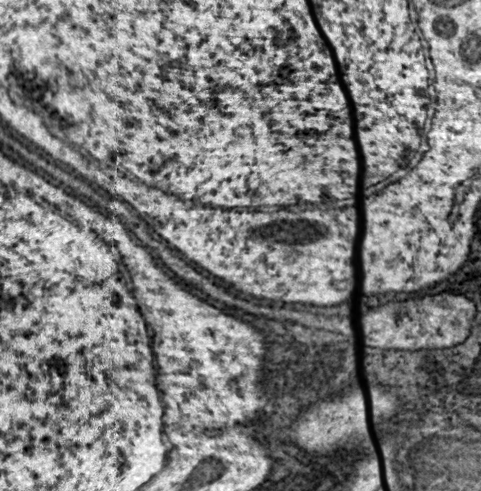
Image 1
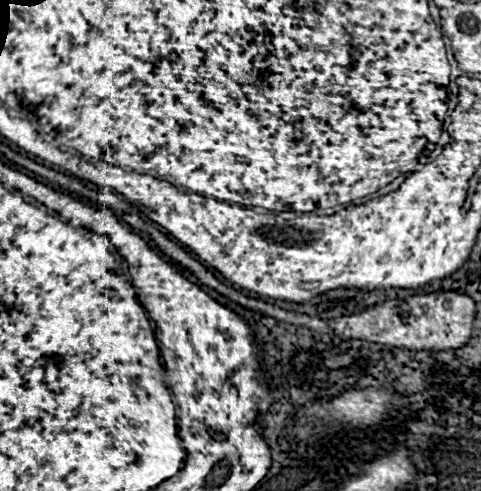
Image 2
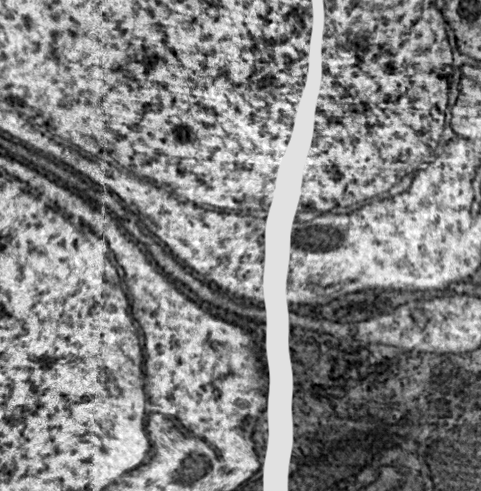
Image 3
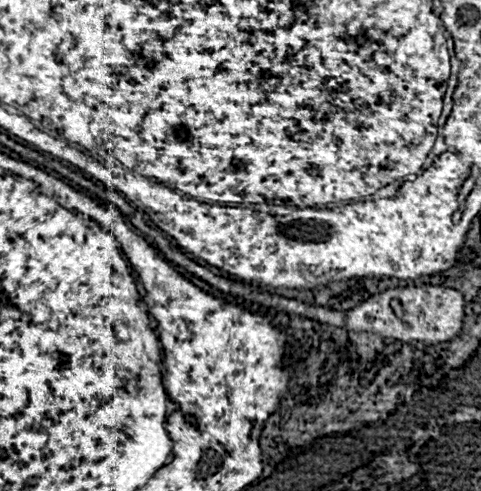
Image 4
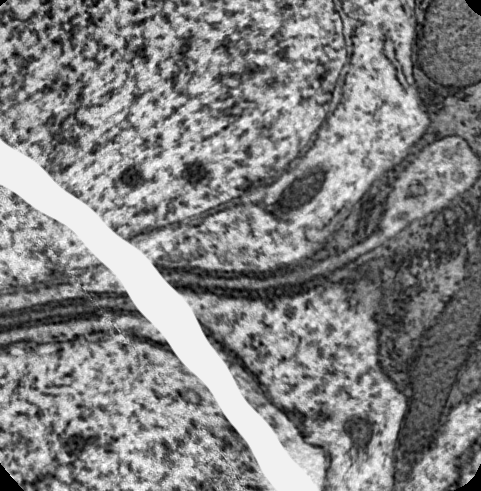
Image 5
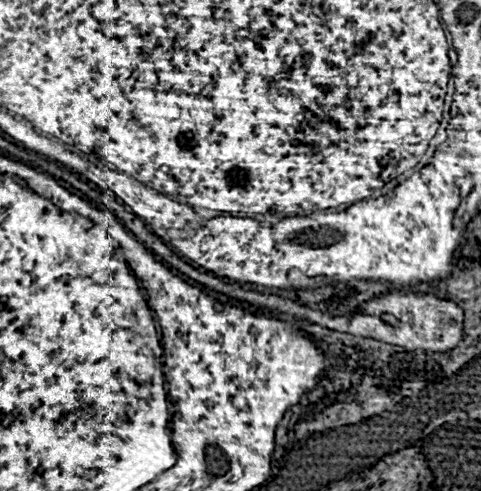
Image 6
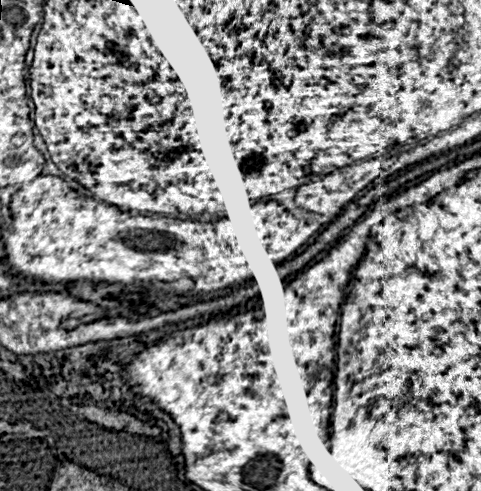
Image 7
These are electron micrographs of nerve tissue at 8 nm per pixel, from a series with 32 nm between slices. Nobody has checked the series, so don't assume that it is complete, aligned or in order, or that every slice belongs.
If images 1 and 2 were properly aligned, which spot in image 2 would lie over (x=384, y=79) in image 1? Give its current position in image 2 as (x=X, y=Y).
(x=401, y=76)

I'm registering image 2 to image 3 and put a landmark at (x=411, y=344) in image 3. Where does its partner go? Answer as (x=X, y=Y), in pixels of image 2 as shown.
(x=393, y=339)

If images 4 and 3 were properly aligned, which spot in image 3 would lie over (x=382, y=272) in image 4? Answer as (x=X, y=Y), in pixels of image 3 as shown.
(x=400, y=281)

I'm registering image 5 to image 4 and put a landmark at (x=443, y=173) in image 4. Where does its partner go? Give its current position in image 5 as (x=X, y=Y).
(x=365, y=46)

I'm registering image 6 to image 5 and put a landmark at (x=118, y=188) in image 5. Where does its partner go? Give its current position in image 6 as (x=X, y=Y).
(x=169, y=142)

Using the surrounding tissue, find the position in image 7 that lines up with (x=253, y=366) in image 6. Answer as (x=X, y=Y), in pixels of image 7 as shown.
(x=219, y=375)

